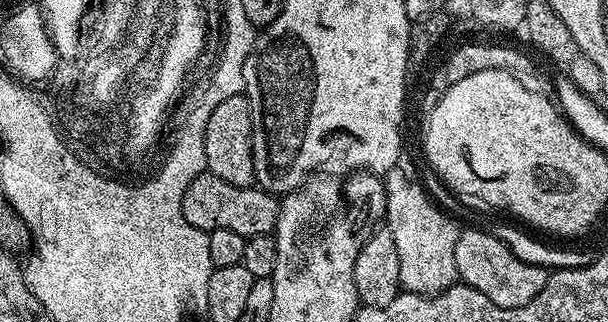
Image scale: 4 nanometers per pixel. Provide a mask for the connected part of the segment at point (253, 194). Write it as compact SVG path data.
M208 171L201 173L188 185L181 206L187 223L205 232L215 229L234 230L248 239L257 234L272 234L277 227L279 201L274 194L260 187L237 188Z

